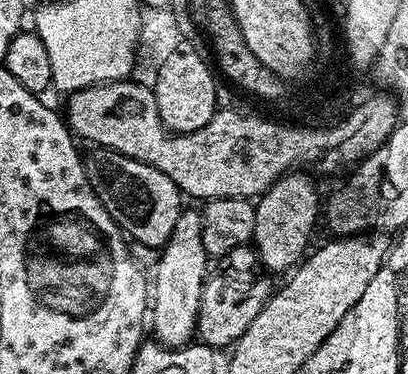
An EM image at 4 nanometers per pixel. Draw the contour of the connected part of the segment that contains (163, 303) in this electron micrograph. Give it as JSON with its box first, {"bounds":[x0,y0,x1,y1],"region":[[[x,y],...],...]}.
{"bounds":[151,210,211,349],"region":[[[182,210],[171,237],[160,248],[151,275],[151,335],[163,347],[174,349],[186,346],[197,330],[199,301],[211,257],[203,249],[203,215],[200,210]]]}

